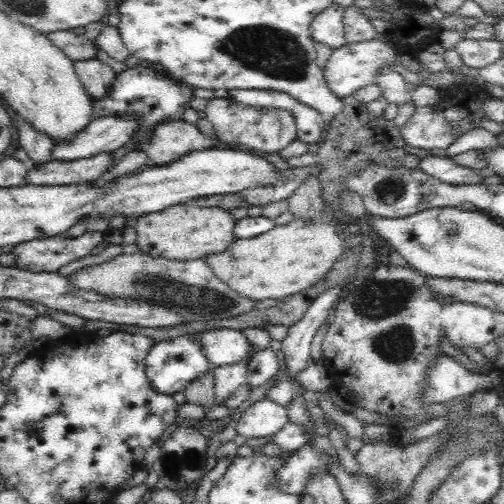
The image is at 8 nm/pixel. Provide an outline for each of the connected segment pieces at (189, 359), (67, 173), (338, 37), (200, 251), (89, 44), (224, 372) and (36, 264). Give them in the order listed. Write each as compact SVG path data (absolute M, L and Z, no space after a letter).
M193 335L178 336L173 339L155 341L152 350L144 360L144 369L150 385L160 394L172 395L183 391L193 380L202 376L211 366L204 356L199 340Z
M103 153L93 158L74 162L50 161L46 164L28 165L25 185L78 185L92 183L115 164L113 153Z
M334 3L315 16L310 24L312 42L322 42L332 50L346 46L343 29L344 11L345 7Z
M190 200L182 205L138 217L134 225L137 234L135 244L139 252L155 258L178 261L204 259L210 254L224 252L224 249L227 249L228 245L236 240L233 235L235 220L228 210L218 207L198 207L194 205L194 200Z
M70 30L49 32L44 35L73 61L96 58L95 47L97 44L88 39L86 34L76 35L73 30Z
M248 359L214 368L214 404L222 406L245 382Z
M87 230L83 235L66 237L56 235L14 245L14 267L36 273L57 272L62 266L84 258L103 242L105 232Z

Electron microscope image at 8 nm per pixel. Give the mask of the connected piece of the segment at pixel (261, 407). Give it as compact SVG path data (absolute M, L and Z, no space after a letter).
M265 398L242 413L236 432L245 438L262 438L278 432L288 421L287 409Z

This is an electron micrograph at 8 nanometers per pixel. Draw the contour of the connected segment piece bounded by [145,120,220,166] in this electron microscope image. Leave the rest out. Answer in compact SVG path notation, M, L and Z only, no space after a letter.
M184 120L172 121L155 128L152 143L145 153L152 165L165 166L189 153L216 148L219 142L218 138L204 135L196 125Z

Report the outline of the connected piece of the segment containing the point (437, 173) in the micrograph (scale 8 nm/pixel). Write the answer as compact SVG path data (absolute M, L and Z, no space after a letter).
M429 155L418 164L418 169L422 171L422 173L432 176L445 184L466 184L468 186L468 184L484 183L478 170L458 166L458 164L448 156L438 157Z

